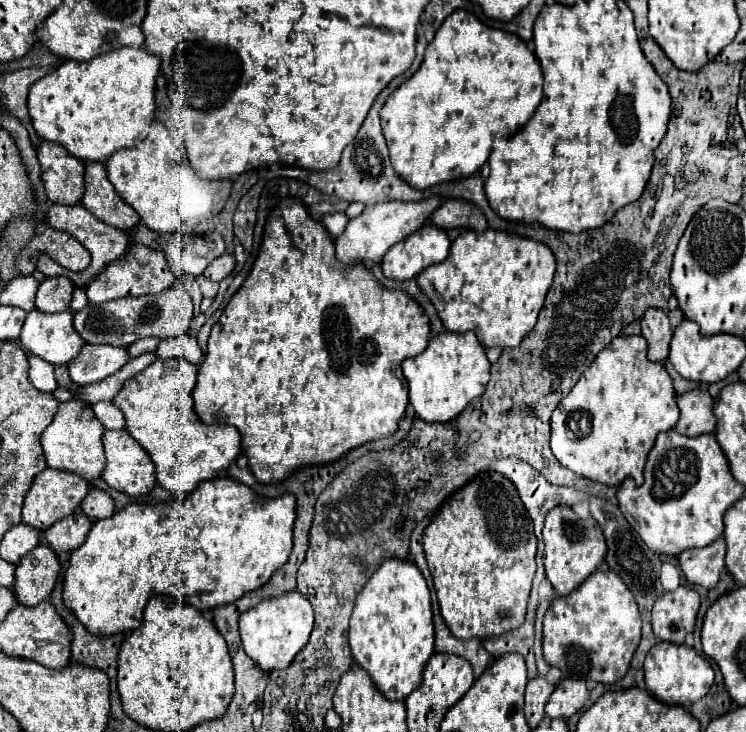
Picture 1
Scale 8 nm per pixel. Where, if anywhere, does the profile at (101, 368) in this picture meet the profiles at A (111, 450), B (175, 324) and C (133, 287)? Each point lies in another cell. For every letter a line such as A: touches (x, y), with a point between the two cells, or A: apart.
A: apart
B: touches (108, 344)
C: apart

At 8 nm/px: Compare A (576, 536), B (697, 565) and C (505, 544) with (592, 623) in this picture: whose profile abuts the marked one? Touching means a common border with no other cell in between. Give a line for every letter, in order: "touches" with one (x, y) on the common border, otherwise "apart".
A: touches (581, 582)
B: apart
C: apart

